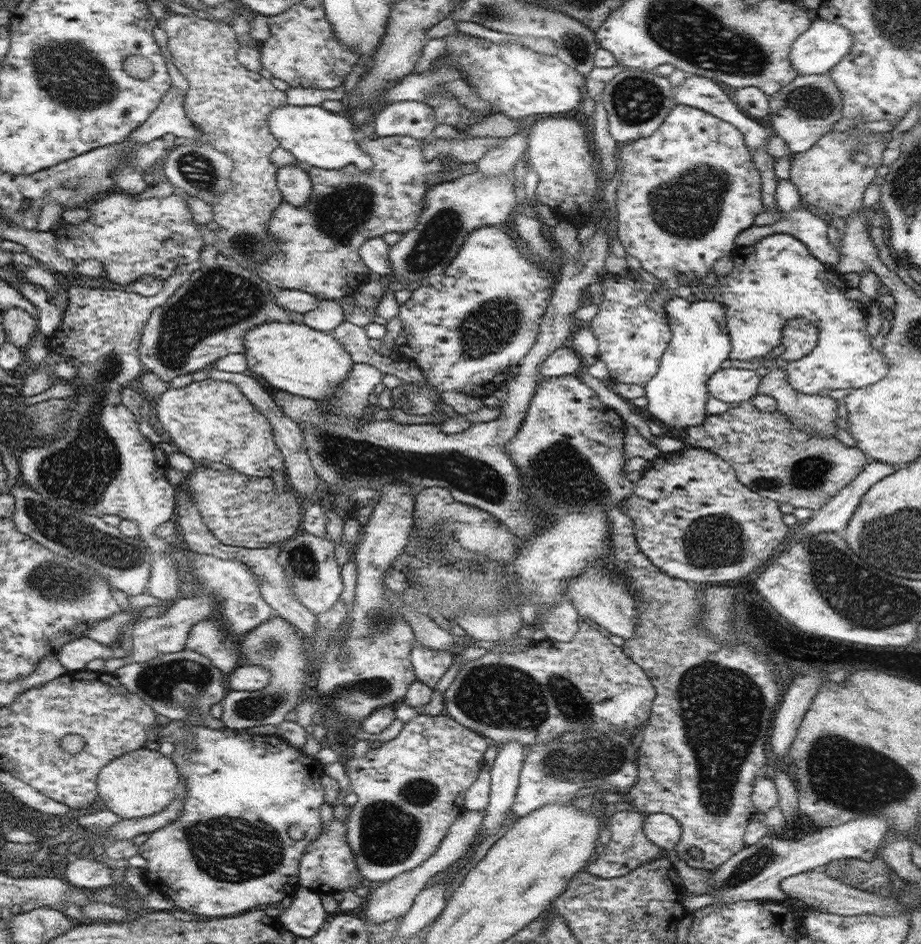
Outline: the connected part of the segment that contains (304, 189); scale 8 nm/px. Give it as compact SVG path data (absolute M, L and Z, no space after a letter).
M300 163L278 167L277 186L282 198L295 207L302 207L312 197L308 167Z

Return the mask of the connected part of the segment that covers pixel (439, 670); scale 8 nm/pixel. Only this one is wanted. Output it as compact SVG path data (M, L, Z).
M414 644L411 650L411 664L416 678L432 689L453 666L455 658L448 650L432 650L418 644Z

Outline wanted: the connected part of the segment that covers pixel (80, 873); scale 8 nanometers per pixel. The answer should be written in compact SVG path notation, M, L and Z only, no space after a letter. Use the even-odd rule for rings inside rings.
M84 854L67 862L64 876L72 885L86 889L98 889L113 884L110 867L100 861L88 859Z

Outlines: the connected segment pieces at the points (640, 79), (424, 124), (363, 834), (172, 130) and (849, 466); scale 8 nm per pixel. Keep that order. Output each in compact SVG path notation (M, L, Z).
M626 68L606 84L600 103L606 110L609 133L620 145L652 136L676 105L668 77L644 69Z
M424 101L398 102L378 111L373 124L375 136L410 135L421 139L436 126L435 111Z
M422 714L405 722L394 739L345 763L350 790L357 797L357 802L347 809L346 836L354 851L360 876L369 882L388 881L420 866L436 852L455 817L465 809L465 794L485 766L484 754L490 743L483 734L462 726L450 715Z
M176 87L161 98L160 105L156 111L138 128L134 129L125 142L132 144L148 144L164 134L173 134L175 137L195 140L203 136L203 132L194 127L188 119L183 106L184 94Z
M751 401L729 408L724 414L707 415L702 426L688 426L686 440L692 447L706 449L723 458L735 470L735 474L744 484L764 497L777 503L788 502L794 507L810 508L813 512L822 508L840 489L860 475L870 458L860 448L844 446L834 436L812 436L808 428L794 428L792 422L778 410L762 412Z

